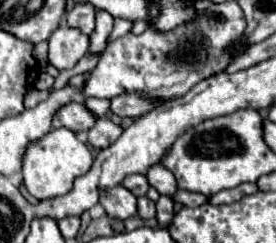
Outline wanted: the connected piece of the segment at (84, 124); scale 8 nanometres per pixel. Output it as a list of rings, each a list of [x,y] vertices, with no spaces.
[[[71,102],[67,106],[63,106],[63,110],[59,110],[59,114],[55,114],[53,118],[53,128],[69,128],[73,132],[85,132],[95,124],[95,116],[85,108],[85,104],[77,104]]]

